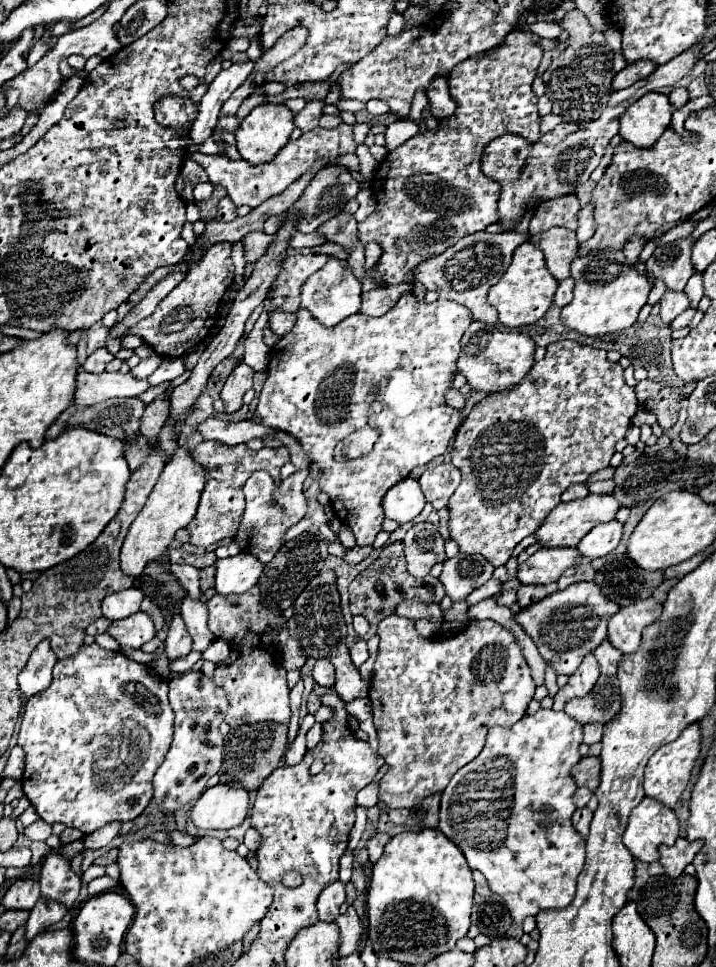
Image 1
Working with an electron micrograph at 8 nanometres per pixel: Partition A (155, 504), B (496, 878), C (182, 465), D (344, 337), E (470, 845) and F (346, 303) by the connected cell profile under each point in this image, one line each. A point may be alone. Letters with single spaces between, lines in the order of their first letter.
A C
B E
D
F

